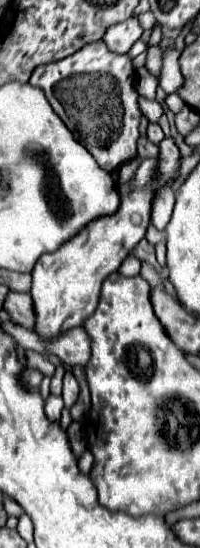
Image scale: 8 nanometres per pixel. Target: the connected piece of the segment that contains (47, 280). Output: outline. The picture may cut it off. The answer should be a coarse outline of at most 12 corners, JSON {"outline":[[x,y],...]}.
{"outline":[[158,144],[152,184],[120,194],[32,270],[36,332],[54,338],[94,314],[100,286],[146,236],[160,186],[180,170]]}

